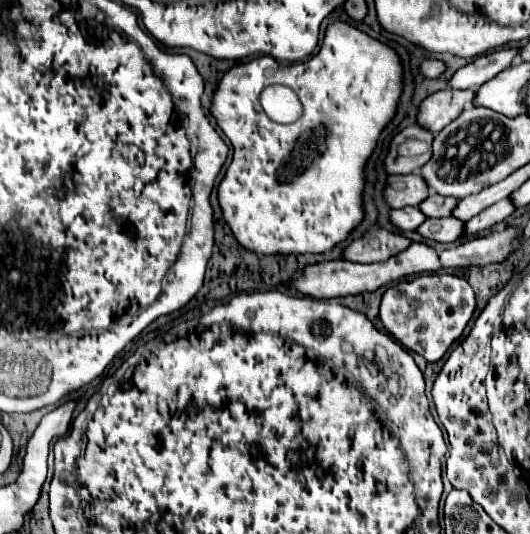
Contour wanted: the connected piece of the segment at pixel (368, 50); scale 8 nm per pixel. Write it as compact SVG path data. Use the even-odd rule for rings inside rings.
M335 21L327 27L319 53L307 61L281 63L273 57L257 57L225 73L211 105L217 125L233 145L233 161L219 185L219 205L227 225L243 247L263 255L325 253L347 239L363 219L361 191L365 161L373 153L383 127L393 119L401 97L397 95L397 87L401 87L397 71L401 71L401 61L393 49L347 23ZM275 83L291 87L303 105L301 119L291 125L271 121L261 109L259 93L263 87Z

